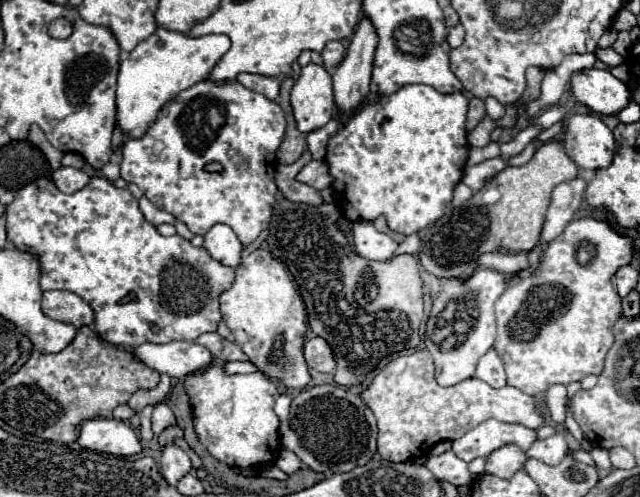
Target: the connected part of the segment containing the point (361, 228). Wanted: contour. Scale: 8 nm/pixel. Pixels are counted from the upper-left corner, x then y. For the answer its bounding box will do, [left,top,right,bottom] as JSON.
[353,223,397,261]

